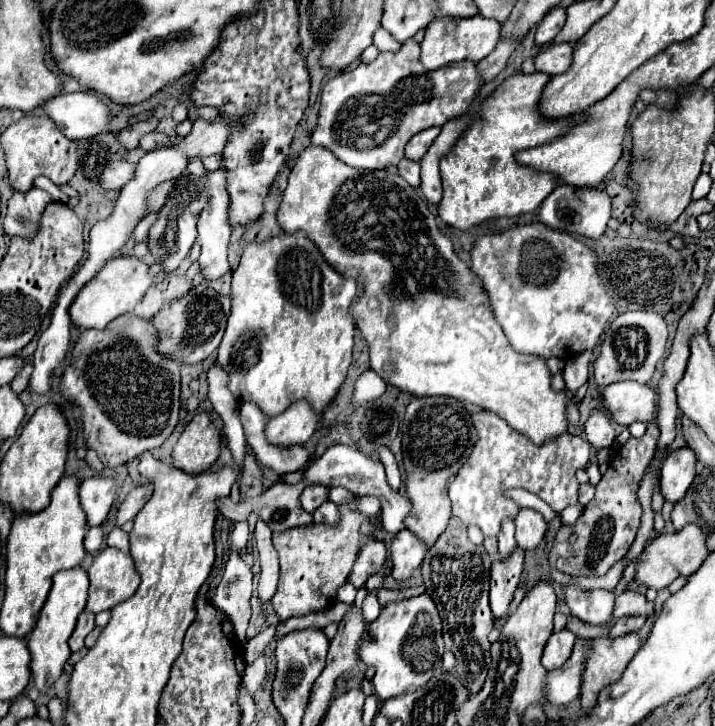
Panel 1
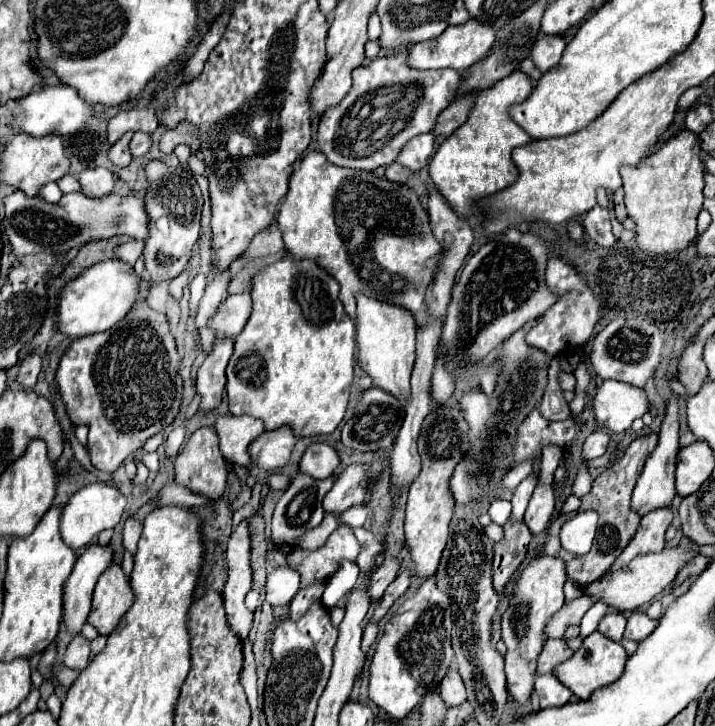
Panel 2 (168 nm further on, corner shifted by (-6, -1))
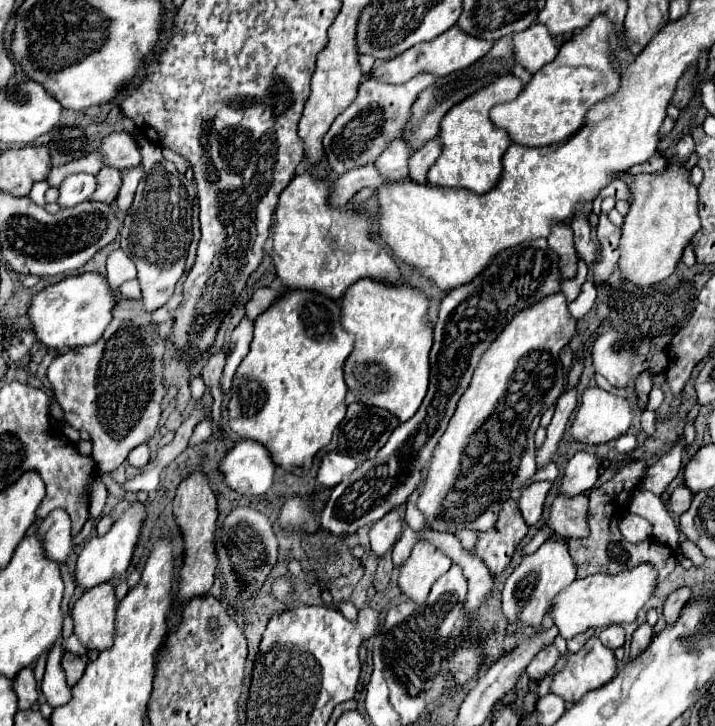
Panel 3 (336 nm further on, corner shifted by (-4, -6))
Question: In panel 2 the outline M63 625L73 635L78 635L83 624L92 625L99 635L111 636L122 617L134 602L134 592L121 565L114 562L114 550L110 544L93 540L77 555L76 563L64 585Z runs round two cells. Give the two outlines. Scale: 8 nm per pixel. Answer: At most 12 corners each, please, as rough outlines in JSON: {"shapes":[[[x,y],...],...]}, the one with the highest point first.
{"shapes":[[[93,540],[64,585],[63,625],[78,635],[94,589],[114,562],[110,544]],[[121,565],[98,579],[87,623],[111,636],[133,602]]]}

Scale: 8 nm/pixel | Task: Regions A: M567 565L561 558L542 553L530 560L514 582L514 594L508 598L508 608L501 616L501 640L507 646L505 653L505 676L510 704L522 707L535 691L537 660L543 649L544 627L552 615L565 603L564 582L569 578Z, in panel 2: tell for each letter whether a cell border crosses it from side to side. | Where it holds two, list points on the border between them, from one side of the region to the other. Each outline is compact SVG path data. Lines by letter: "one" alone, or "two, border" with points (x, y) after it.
A: one

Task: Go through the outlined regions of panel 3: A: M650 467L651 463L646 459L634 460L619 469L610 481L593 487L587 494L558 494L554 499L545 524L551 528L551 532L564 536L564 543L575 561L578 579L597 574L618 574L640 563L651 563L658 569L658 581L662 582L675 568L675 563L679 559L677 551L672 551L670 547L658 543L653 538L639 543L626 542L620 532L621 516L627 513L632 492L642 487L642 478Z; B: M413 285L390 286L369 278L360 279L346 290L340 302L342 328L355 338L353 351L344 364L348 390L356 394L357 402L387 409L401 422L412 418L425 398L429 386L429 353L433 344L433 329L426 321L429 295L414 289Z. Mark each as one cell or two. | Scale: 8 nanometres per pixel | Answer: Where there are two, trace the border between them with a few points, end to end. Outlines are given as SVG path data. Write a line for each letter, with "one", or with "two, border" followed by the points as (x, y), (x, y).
A: two, border (587, 494), (584, 517), (588, 533), (584, 537), (564, 536)
B: one

